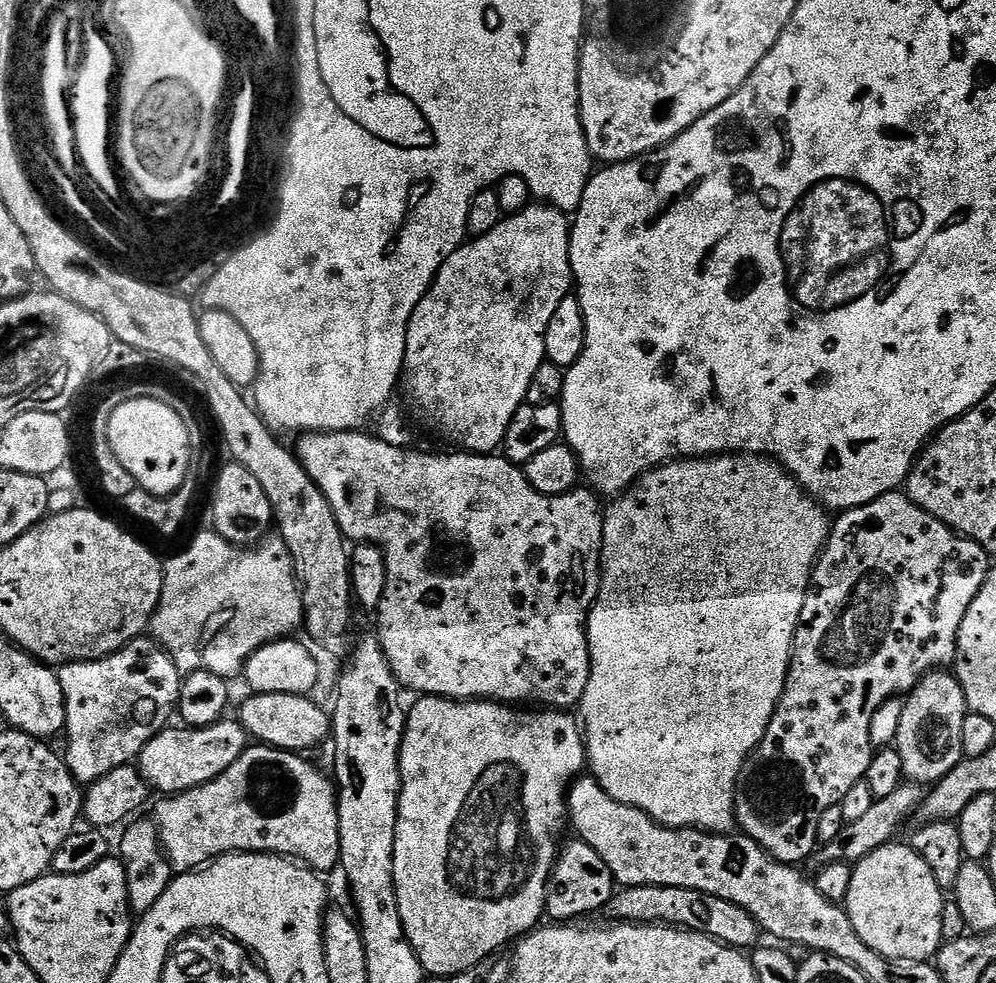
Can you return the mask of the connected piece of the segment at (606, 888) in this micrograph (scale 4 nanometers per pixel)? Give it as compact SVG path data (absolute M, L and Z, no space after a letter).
M572 838L568 845L559 849L556 864L548 879L548 895L544 897L544 911L552 922L576 922L579 916L588 916L591 912L603 909L618 891L616 879L610 874L610 866L598 858L594 850L585 841Z

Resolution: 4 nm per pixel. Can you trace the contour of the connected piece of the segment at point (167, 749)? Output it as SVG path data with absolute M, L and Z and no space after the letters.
M222 718L205 728L165 727L140 751L138 771L160 794L175 794L202 786L225 772L250 746L250 737L235 719Z

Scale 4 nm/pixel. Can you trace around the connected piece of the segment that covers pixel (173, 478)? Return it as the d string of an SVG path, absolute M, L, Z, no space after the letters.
M148 397L122 402L110 414L108 437L118 462L122 462L122 466L126 466L130 474L134 474L136 483L141 489L155 496L170 496L188 479L191 442L183 419L171 404Z

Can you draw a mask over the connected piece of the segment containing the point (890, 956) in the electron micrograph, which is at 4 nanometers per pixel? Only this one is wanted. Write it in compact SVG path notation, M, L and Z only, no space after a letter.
M907 843L884 844L852 869L846 911L858 938L889 962L931 961L944 943L942 906L945 893L934 882L930 866Z

